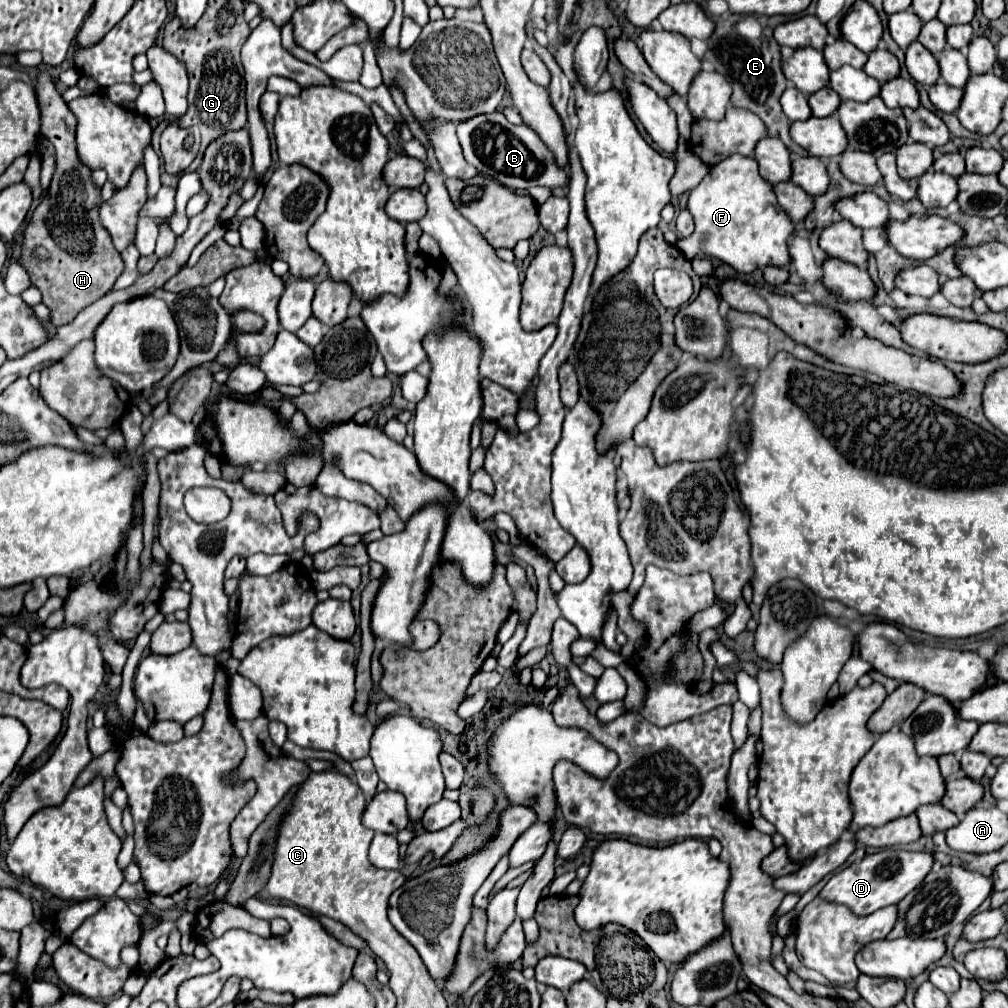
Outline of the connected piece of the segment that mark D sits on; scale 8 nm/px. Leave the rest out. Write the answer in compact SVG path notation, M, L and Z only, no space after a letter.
M886 848L876 854L868 854L860 862L854 862L842 872L834 874L818 896L828 902L848 906L856 916L868 916L878 908L898 904L908 892L912 892L916 886L922 884L932 864L934 864L934 856L930 852L906 852L906 850Z

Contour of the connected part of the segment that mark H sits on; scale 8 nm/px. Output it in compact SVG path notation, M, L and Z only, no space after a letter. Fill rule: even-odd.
M40 72L36 78L36 100L40 106L40 132L56 148L56 172L48 192L26 224L18 262L30 272L32 284L40 288L42 302L50 308L50 324L58 328L72 322L80 310L112 290L116 278L124 272L124 260L98 220L102 202L100 190L92 184L92 172L76 156L76 116L58 94L48 72ZM38 246L48 250L48 260L34 256Z

